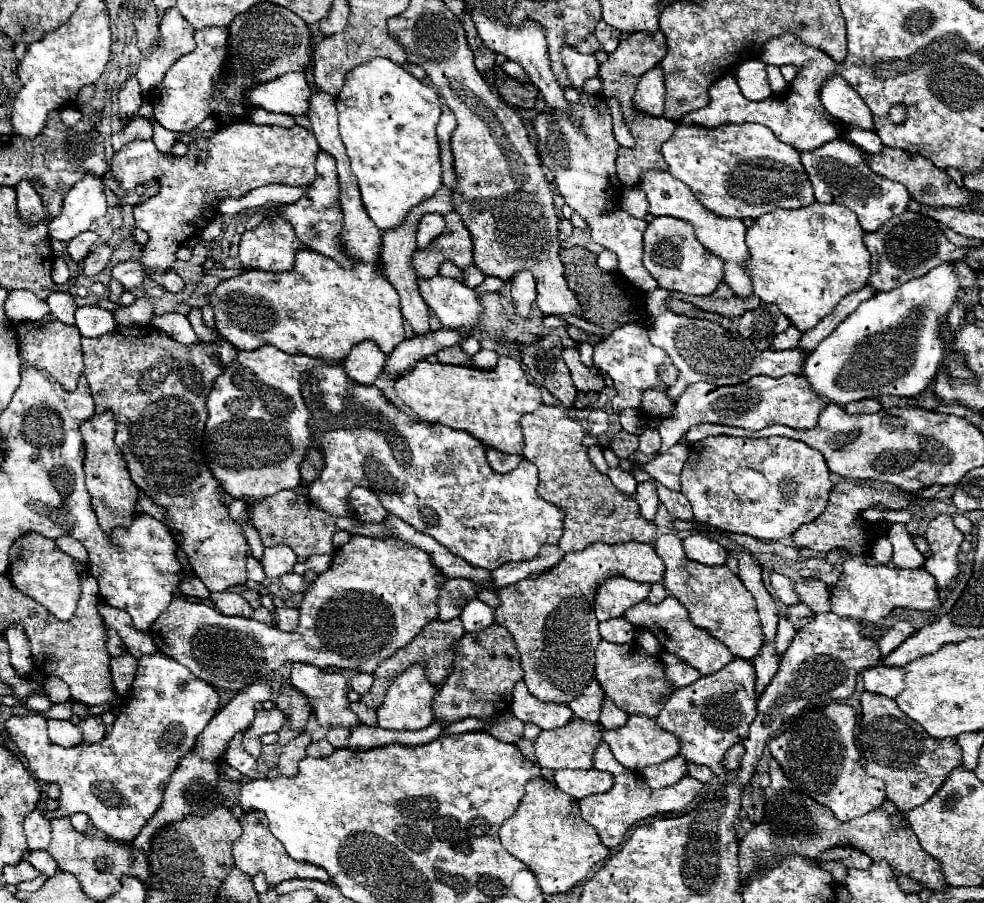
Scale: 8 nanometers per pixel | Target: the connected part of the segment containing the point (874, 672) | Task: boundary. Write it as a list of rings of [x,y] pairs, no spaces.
[[[874,666],[862,672],[864,688],[868,692],[884,694],[896,698],[904,688],[904,674],[902,668],[888,668],[888,666]]]

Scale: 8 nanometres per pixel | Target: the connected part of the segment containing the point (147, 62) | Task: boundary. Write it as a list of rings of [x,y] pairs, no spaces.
[[[176,8],[164,10],[160,32],[162,32],[162,44],[138,64],[136,78],[144,94],[148,94],[152,88],[156,88],[162,82],[164,72],[180,56],[194,50],[194,28]]]

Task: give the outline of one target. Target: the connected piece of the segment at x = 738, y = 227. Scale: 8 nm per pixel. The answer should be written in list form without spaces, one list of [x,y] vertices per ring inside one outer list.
[[[648,172],[640,178],[638,186],[646,192],[648,202],[650,202],[650,214],[654,216],[674,216],[680,220],[686,220],[694,226],[696,230],[696,238],[702,242],[702,246],[720,256],[724,262],[724,282],[732,288],[732,292],[740,298],[748,298],[752,296],[752,280],[748,278],[750,274],[748,270],[748,262],[750,262],[750,254],[748,254],[748,246],[746,246],[746,226],[742,224],[742,220],[738,218],[724,218],[718,216],[710,210],[706,210],[702,204],[698,204],[698,200],[692,196],[692,190],[676,180],[672,174],[668,172]]]

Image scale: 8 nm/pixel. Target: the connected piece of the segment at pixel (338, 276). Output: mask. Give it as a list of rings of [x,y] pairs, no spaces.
[[[312,92],[308,118],[320,148],[330,152],[338,162],[340,206],[344,212],[340,242],[344,244],[344,252],[354,260],[354,266],[340,268],[336,260],[322,256],[320,252],[298,250],[294,270],[274,274],[246,270],[234,278],[222,280],[208,294],[208,304],[216,314],[216,330],[238,350],[248,352],[270,344],[286,354],[304,354],[334,366],[346,360],[352,346],[366,340],[376,342],[378,348],[388,354],[406,338],[406,332],[398,292],[386,280],[380,266],[382,232],[372,224],[368,212],[364,212],[356,176],[352,176],[338,134],[336,98],[324,92]]]

